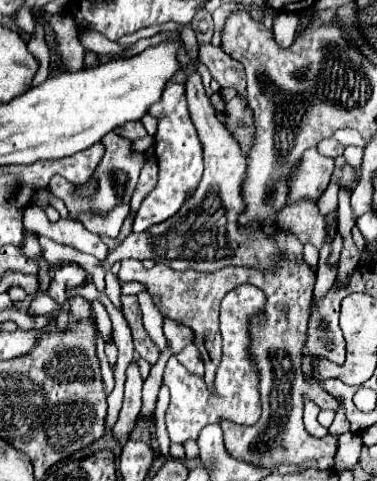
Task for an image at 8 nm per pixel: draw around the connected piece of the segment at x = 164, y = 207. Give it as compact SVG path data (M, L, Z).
M168 83L162 91L160 101L150 105L148 113L158 119L158 133L154 137L154 143L156 143L156 157L158 157L160 171L158 171L156 187L146 195L146 199L142 201L136 213L134 233L144 233L152 225L158 225L170 219L182 207L186 193L190 189L196 189L196 185L202 179L202 143L198 139L198 133L192 125L192 119L186 107L184 85Z

